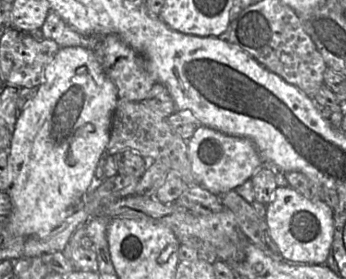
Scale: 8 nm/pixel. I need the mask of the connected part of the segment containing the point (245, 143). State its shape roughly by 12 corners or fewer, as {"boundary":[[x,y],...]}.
{"boundary":[[199,125],[187,142],[196,182],[218,196],[263,165],[254,143]]}

